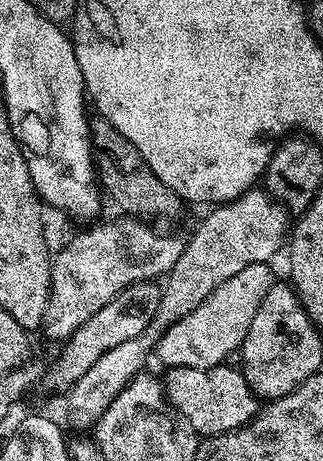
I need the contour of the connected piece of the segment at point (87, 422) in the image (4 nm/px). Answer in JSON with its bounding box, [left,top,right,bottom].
[66,188,291,432]

